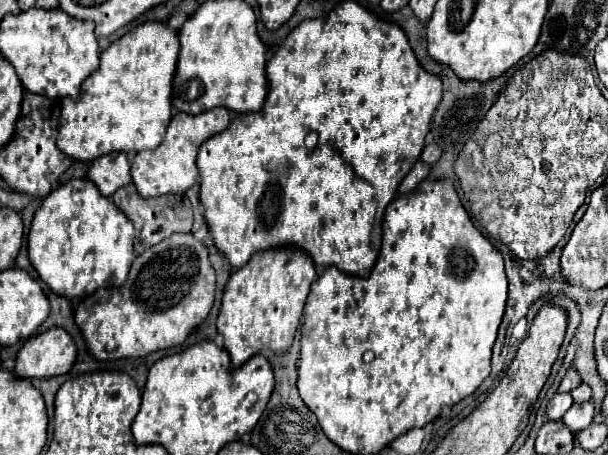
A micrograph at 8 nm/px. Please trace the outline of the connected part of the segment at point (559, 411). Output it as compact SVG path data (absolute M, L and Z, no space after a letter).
M565 393L565 395L555 395L555 397L549 401L549 405L547 405L547 409L545 409L545 415L547 415L549 421L559 421L559 419L565 415L565 411L569 411L571 405L573 405L573 399L571 399L569 393Z

